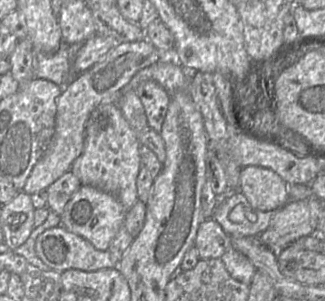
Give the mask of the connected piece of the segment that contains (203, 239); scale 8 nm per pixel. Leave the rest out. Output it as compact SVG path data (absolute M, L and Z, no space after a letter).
M214 219L201 222L194 243L200 259L220 258L230 248L230 244L230 235Z

